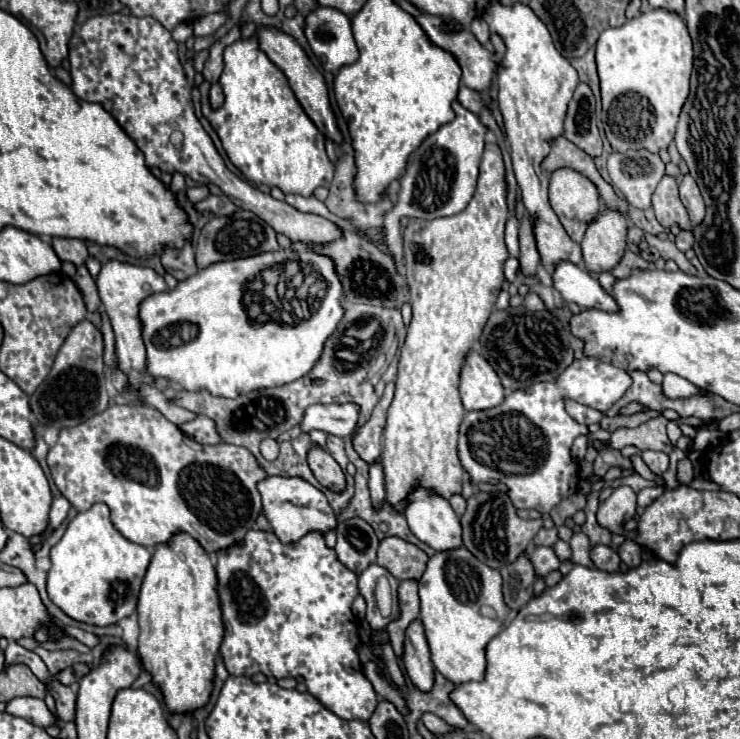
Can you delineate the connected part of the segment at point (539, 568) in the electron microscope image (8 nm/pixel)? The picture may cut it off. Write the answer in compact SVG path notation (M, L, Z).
M535 547L535 549L531 549L529 559L531 559L537 575L549 575L561 563L551 547Z

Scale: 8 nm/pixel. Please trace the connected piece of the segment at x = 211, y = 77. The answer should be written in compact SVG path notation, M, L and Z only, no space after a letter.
M233 27L225 37L221 37L219 41L215 41L211 45L211 53L209 53L209 59L205 61L205 69L203 69L203 77L209 81L209 83L215 83L223 71L223 51L227 45L235 43L239 39L239 27Z

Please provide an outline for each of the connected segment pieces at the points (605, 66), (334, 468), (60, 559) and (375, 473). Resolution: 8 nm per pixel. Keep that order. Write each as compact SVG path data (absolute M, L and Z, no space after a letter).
M663 9L639 13L625 25L603 31L597 41L595 57L603 101L601 121L613 151L647 149L651 153L659 153L659 149L667 149L675 135L679 111L689 95L689 75L693 69L693 43L685 21L677 13L669 13Z
M313 445L307 453L307 461L309 467L313 471L313 475L317 477L317 481L329 489L341 491L345 487L345 475L341 471L341 467L337 465L337 461L319 445Z
M95 503L87 511L79 511L67 525L61 541L51 547L49 551L51 569L47 571L47 593L51 601L71 619L89 623L89 625L113 625L135 611L141 581L145 577L147 565L151 561L151 553L147 547L137 545L125 539L109 519L109 507L105 503Z
M381 461L371 465L371 471L369 471L369 491L371 491L373 503L381 505L383 497L385 497L385 475L383 475Z

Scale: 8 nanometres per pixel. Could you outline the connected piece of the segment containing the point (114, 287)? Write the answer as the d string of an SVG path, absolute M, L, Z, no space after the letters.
M109 259L99 275L97 275L97 289L99 289L99 297L101 303L105 305L105 311L109 315L113 333L115 333L115 347L117 347L117 359L121 369L129 375L131 387L139 387L145 379L145 345L141 339L141 319L139 319L139 303L153 295L153 293L161 293L167 289L163 277L159 273L155 273L151 267L141 267L129 261L119 261L119 259Z

